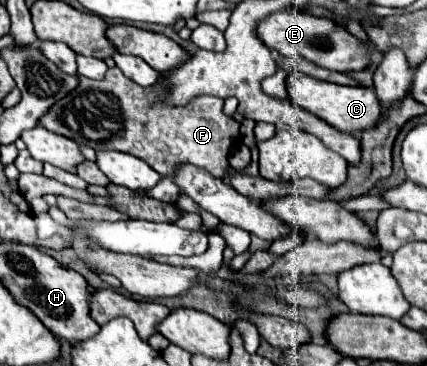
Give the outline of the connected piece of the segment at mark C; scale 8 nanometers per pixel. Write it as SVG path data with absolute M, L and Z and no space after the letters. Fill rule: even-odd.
M290 72L286 78L286 90L294 106L300 106L300 110L306 110L330 126L334 126L340 132L364 132L372 128L378 122L380 116L380 102L374 90L364 86L340 86L330 84L324 80L314 80L312 76L306 76L302 72Z

